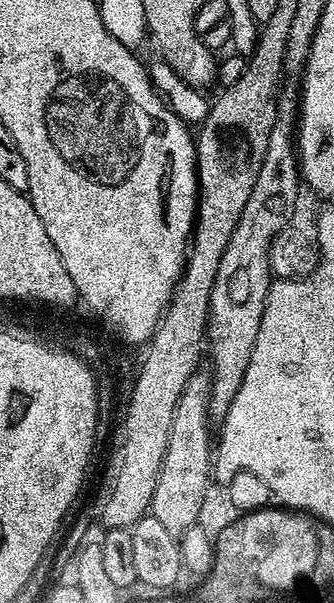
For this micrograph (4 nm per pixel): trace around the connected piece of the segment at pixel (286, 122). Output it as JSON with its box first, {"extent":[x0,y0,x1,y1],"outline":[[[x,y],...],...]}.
{"extent":[208,95,302,421],"outline":[[[281,95],[278,100],[276,121],[270,130],[270,142],[266,146],[266,158],[262,158],[262,170],[258,174],[258,182],[254,182],[254,190],[250,190],[250,199],[246,201],[246,210],[242,210],[242,218],[238,218],[238,226],[234,226],[234,234],[230,234],[230,246],[226,246],[226,254],[222,254],[222,263],[218,266],[218,278],[214,278],[214,290],[210,294],[210,310],[208,311],[208,335],[210,356],[212,352],[212,368],[210,375],[212,389],[208,399],[208,414],[213,421],[223,421],[230,410],[230,402],[234,402],[234,394],[238,394],[238,386],[242,386],[242,378],[246,368],[250,366],[250,356],[254,354],[254,342],[258,342],[258,330],[262,326],[262,314],[266,310],[268,292],[272,289],[274,275],[271,268],[271,244],[275,236],[293,223],[292,215],[296,212],[296,199],[302,189],[300,161],[294,143],[294,129],[298,124],[298,104],[295,99]]]}

